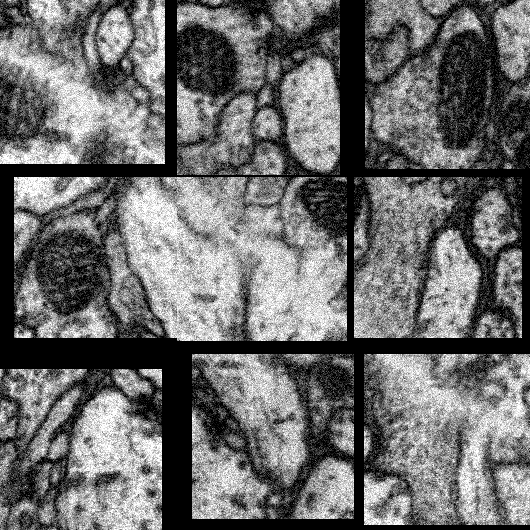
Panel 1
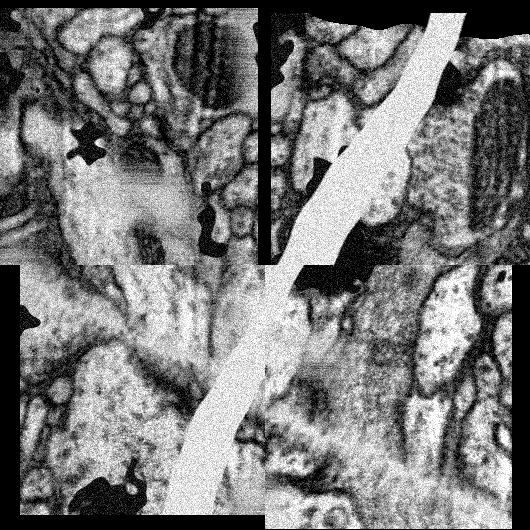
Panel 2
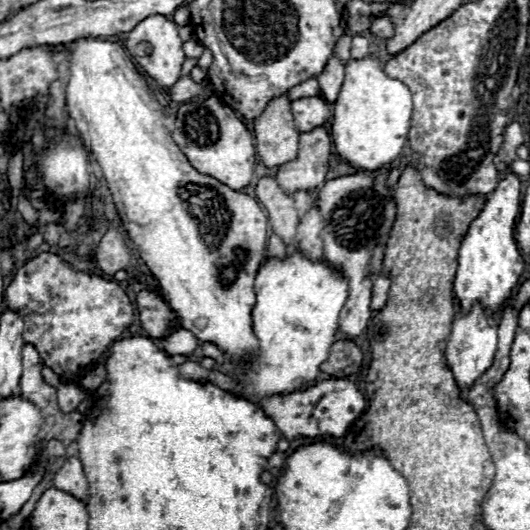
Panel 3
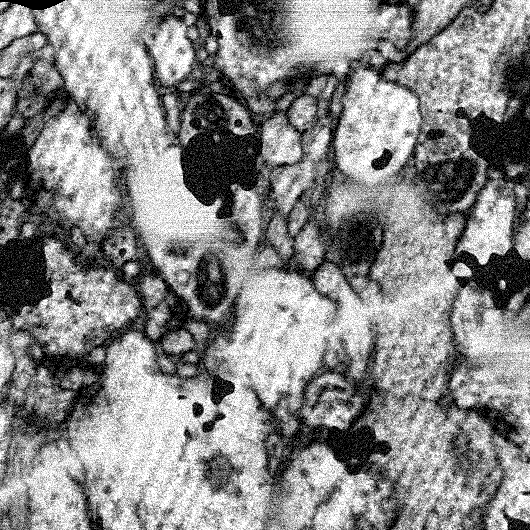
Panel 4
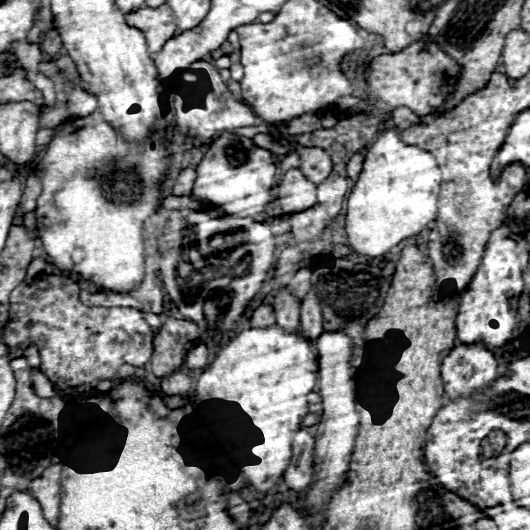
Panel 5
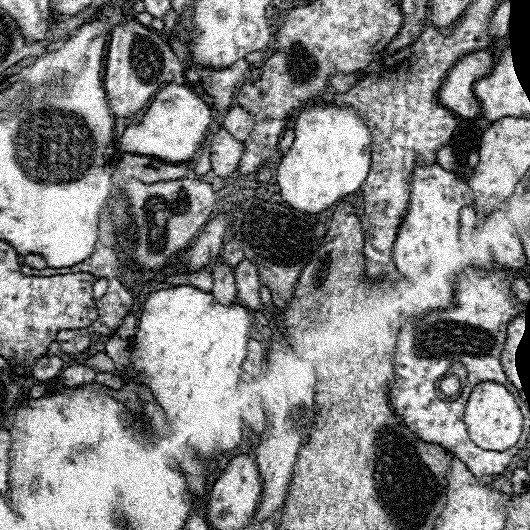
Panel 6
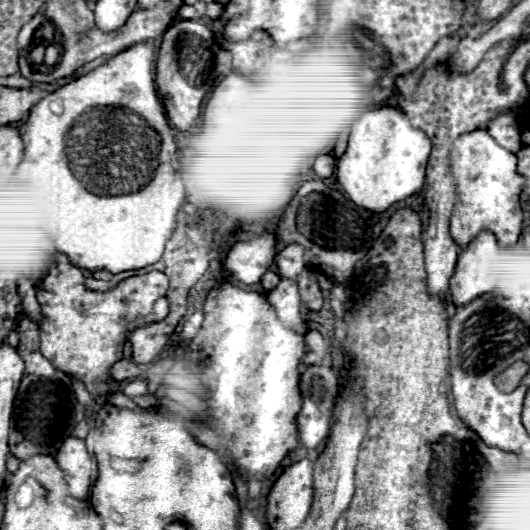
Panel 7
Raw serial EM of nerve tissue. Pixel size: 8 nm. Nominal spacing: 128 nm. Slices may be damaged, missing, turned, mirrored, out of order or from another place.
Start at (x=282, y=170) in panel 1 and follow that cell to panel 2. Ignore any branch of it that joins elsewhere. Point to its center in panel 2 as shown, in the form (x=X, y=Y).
(x=251, y=188)

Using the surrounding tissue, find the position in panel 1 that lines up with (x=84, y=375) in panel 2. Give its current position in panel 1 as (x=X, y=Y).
(x=85, y=427)

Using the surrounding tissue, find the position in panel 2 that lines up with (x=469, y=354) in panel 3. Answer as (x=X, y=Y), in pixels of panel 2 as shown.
(x=422, y=409)

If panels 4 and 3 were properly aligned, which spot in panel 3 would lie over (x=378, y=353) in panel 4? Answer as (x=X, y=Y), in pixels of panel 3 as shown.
(x=373, y=360)

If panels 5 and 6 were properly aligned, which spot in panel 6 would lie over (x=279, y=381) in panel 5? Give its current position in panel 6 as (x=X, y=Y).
(x=220, y=336)

